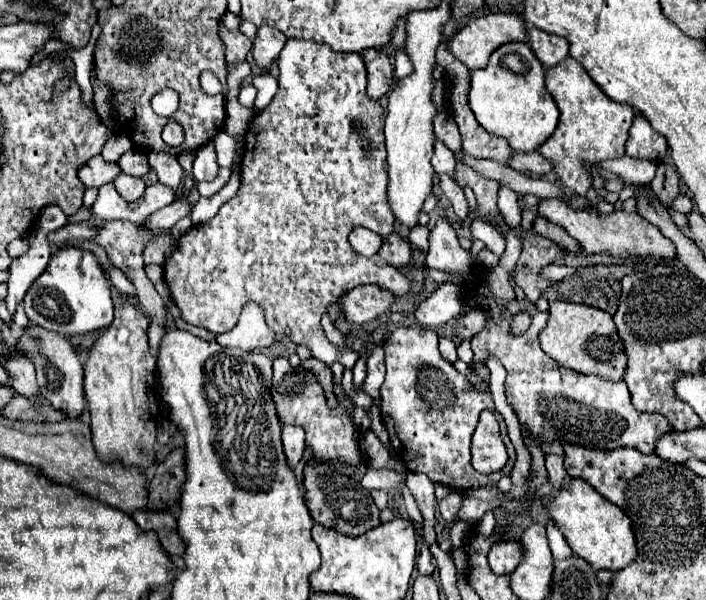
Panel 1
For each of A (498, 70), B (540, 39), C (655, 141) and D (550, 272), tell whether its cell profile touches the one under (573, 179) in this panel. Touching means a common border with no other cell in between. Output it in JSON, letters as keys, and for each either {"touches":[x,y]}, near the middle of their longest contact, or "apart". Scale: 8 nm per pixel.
{"A":{"touches":[555,105]},"B":{"touches":[557,64]},"C":{"touches":[627,133]},"D":"apart"}

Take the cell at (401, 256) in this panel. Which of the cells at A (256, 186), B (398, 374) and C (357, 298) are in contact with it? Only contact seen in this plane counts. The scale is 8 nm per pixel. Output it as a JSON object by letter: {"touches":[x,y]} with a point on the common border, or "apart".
{"A":{"touches":[390,265]},"B":"apart","C":"apart"}

